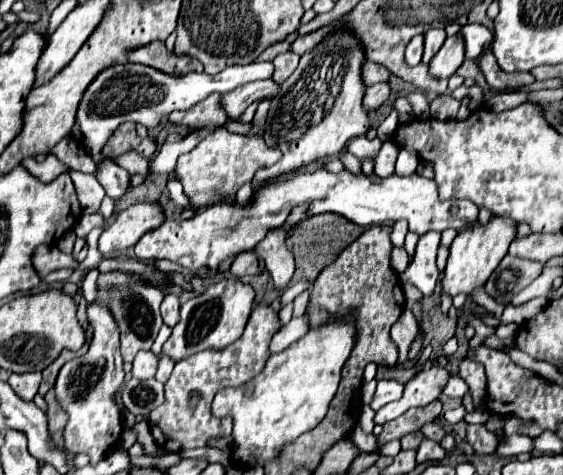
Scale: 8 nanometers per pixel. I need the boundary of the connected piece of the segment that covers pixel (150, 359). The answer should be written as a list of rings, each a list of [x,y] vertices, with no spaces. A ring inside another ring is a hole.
[[[139,351],[133,361],[133,377],[137,377],[137,379],[155,377],[157,361],[159,361],[159,357],[155,357],[151,351]]]

